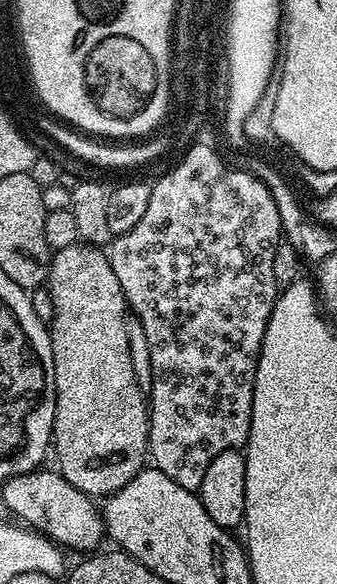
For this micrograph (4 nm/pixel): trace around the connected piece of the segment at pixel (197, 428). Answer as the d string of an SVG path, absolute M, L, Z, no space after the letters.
M194 144L190 147L191 150L158 183L155 181L151 185L148 209L144 211L144 216L136 223L136 228L117 235L110 242L105 256L112 264L112 272L116 272L116 280L120 280L127 307L132 311L133 317L140 320L144 336L148 336L148 352L152 352L152 388L148 391L149 461L153 469L164 472L168 480L176 480L180 488L196 492L204 480L204 472L208 472L208 464L216 460L220 452L242 450L250 438L258 357L262 351L264 332L268 328L274 302L280 293L276 276L272 276L272 256L276 256L276 248L279 242L283 241L283 236L280 212L276 212L276 200L259 178L255 178L249 169L233 170L232 167L226 166L227 159L218 154L210 154L208 144Z

